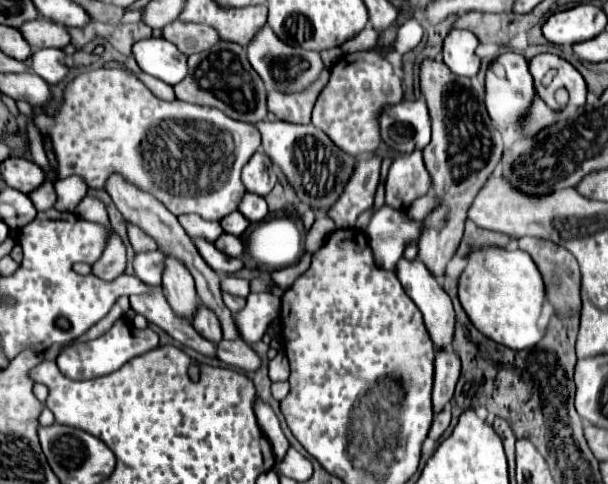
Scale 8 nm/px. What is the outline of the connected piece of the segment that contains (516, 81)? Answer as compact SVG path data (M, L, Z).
M516 52L500 54L488 66L488 72L486 72L486 108L500 130L508 130L508 128L518 126L518 122L526 116L526 110L534 98L536 98L534 82L532 82L532 76L528 72L528 62L522 54L516 54Z

